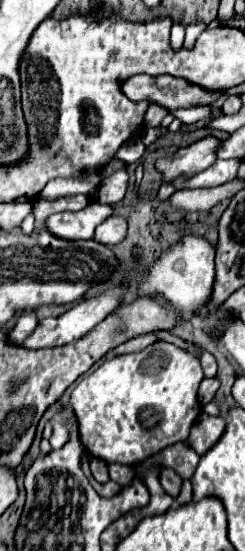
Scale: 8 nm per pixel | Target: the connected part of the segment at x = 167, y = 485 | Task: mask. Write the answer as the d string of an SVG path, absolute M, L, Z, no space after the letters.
M164 467L164 469L162 469L162 473L160 473L160 483L162 483L164 491L166 491L170 497L174 497L174 499L178 497L180 487L182 487L182 477L180 477L180 475L176 475L176 471L172 471L172 469Z

